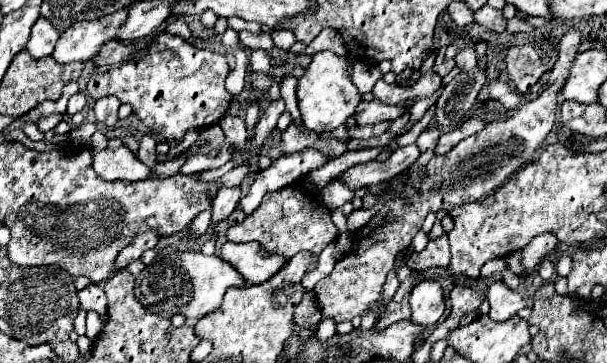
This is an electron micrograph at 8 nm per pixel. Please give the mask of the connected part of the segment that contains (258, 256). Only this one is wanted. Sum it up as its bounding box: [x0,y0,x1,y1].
[220,243,288,285]

